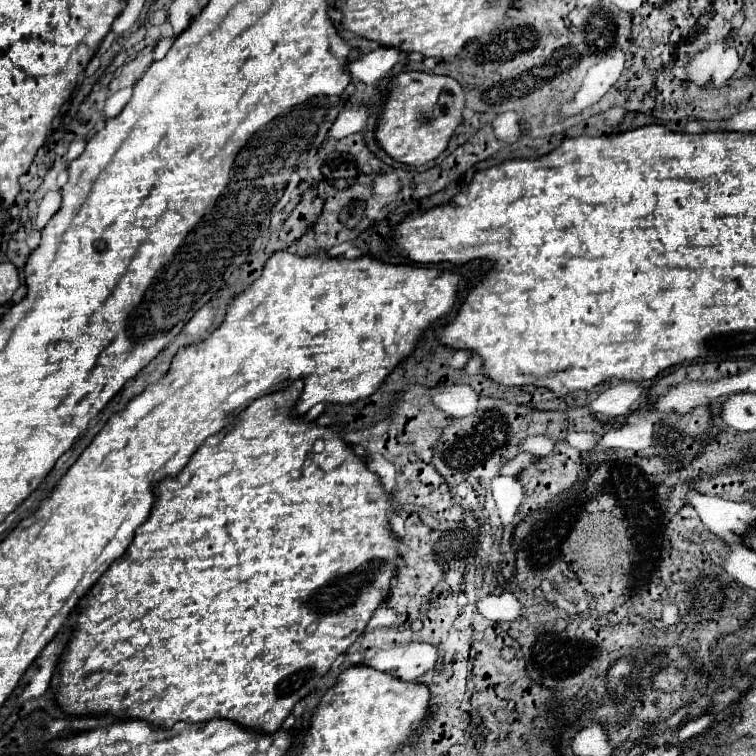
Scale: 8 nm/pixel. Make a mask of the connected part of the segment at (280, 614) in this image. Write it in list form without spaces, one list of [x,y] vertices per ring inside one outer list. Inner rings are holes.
[[[295,381],[289,389],[285,391],[279,391],[279,393],[271,393],[271,395],[263,395],[259,399],[255,399],[247,409],[243,409],[227,427],[223,427],[217,435],[211,435],[203,441],[203,445],[191,455],[189,459],[189,465],[183,467],[181,473],[177,473],[175,477],[165,477],[161,483],[157,483],[153,487],[155,491],[155,505],[147,517],[147,521],[135,531],[135,537],[131,541],[131,545],[127,547],[127,551],[123,553],[123,557],[119,557],[113,567],[109,567],[107,573],[103,573],[95,585],[89,589],[89,593],[77,603],[77,619],[73,623],[73,629],[69,633],[69,639],[67,639],[67,645],[63,649],[63,655],[59,659],[59,681],[57,681],[57,687],[55,687],[55,701],[57,705],[63,709],[63,713],[67,715],[111,715],[111,717],[117,717],[117,719],[143,719],[147,721],[151,727],[161,727],[161,729],[171,729],[175,723],[179,721],[185,721],[185,723],[199,723],[199,721],[211,721],[211,719],[229,719],[233,723],[239,723],[241,727],[247,727],[249,731],[257,731],[257,733],[263,733],[263,735],[269,735],[269,733],[275,733],[281,723],[285,721],[285,717],[291,713],[291,709],[295,707],[295,703],[305,697],[317,683],[317,675],[325,675],[329,669],[331,669],[331,663],[341,657],[349,645],[365,631],[367,627],[367,621],[371,619],[371,615],[375,613],[375,609],[381,605],[387,589],[391,587],[391,577],[393,577],[393,571],[397,569],[397,549],[399,549],[399,543],[395,541],[395,537],[391,535],[389,531],[389,513],[391,513],[391,495],[385,491],[385,487],[379,483],[379,477],[375,473],[371,473],[365,463],[349,449],[349,445],[339,439],[339,435],[335,435],[333,431],[329,431],[327,427],[313,427],[311,423],[303,421],[301,417],[293,417],[291,415],[291,407],[295,407],[295,401],[299,399],[299,391],[303,389],[303,381]],[[317,439],[323,439],[325,441],[325,449],[321,453],[315,453],[313,451],[313,443]]]

